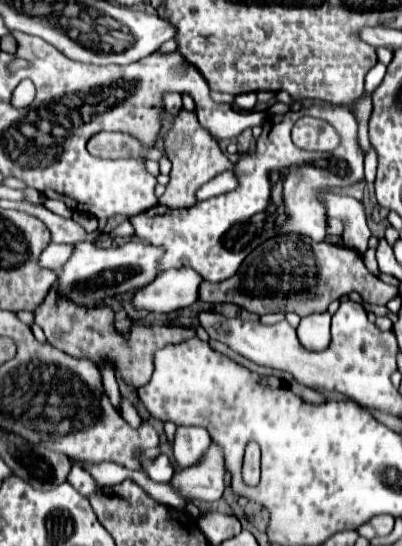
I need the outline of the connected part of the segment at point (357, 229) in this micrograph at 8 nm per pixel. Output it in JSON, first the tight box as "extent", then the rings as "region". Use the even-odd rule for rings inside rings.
{"extent":[325,196,371,254],"region":[[[327,196],[325,200],[329,204],[327,214],[333,214],[333,218],[345,224],[345,232],[341,234],[343,242],[359,254],[363,254],[371,236],[363,204],[351,196]]]}

